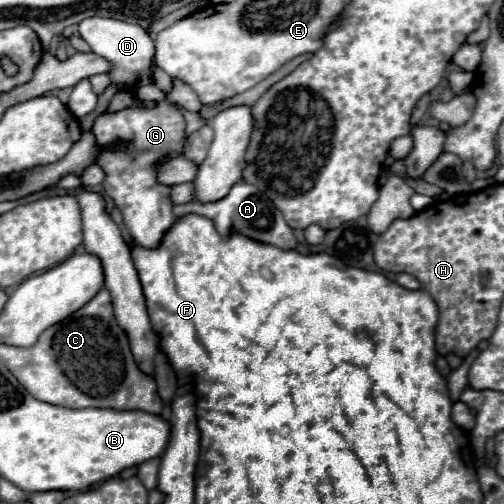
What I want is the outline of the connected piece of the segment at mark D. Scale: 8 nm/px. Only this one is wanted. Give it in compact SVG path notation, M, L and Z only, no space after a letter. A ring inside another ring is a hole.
M92 16L92 18L84 18L78 24L78 34L82 40L86 40L90 44L92 52L96 52L98 56L102 56L114 64L114 68L110 70L112 82L126 84L128 88L136 88L140 84L152 82L150 64L152 64L152 56L154 56L154 42L148 36L148 32L142 30L140 26L134 26L128 22L118 22L114 18Z

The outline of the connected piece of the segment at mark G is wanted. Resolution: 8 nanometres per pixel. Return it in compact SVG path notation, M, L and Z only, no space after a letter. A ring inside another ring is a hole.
M172 80L172 90L164 100L158 100L150 108L126 108L120 112L104 112L96 118L92 134L96 138L98 156L96 166L106 174L102 186L106 194L122 210L124 224L132 240L140 246L158 246L162 234L174 224L176 216L172 212L174 202L170 200L170 186L156 180L160 166L166 156L182 154L186 146L186 120L182 110L198 112L202 102L198 94L182 80ZM124 146L124 148L122 148Z

